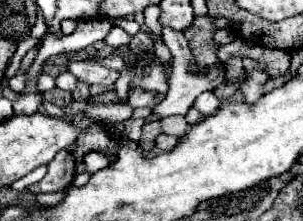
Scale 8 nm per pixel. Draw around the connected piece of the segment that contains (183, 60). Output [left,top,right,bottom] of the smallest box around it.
[153,28,247,118]

